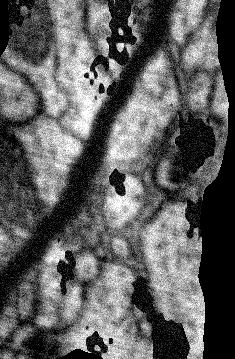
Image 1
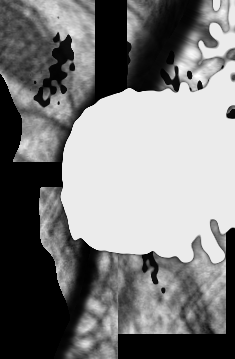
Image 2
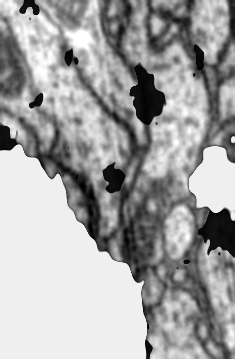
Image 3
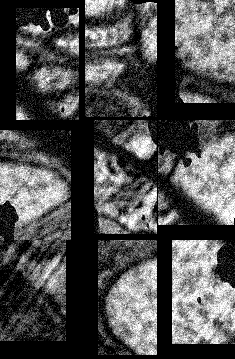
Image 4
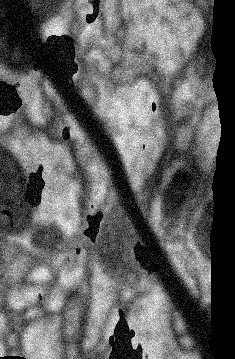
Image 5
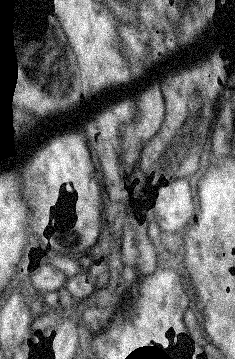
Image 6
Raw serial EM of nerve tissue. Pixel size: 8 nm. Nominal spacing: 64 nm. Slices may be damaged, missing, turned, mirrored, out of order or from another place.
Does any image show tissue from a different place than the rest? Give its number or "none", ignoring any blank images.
4

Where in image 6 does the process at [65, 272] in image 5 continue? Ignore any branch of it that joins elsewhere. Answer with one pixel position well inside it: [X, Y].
[80, 287]

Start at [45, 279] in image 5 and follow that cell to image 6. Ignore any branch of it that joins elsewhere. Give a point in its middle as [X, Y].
[70, 267]

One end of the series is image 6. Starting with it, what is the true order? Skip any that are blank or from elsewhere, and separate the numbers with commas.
6, 2, 3, 1, 5

